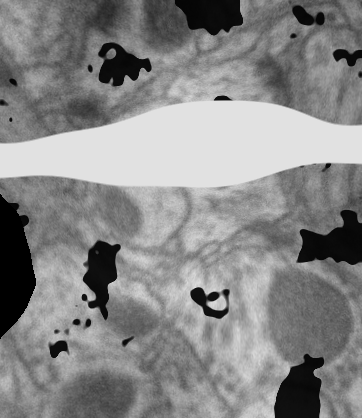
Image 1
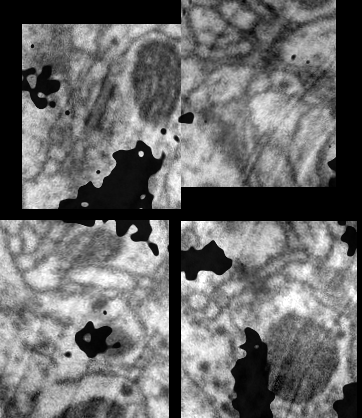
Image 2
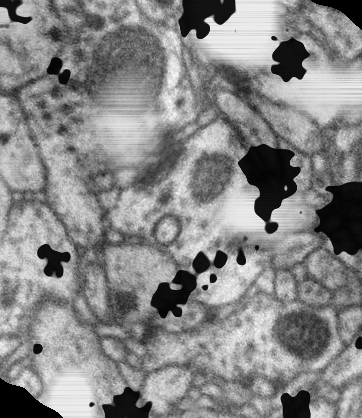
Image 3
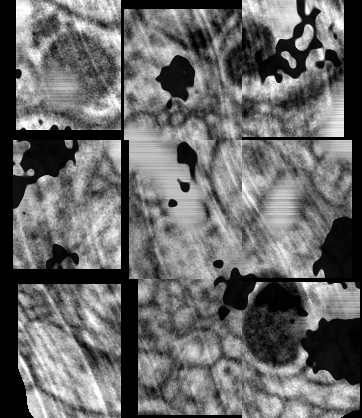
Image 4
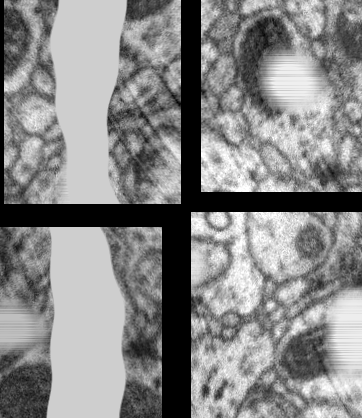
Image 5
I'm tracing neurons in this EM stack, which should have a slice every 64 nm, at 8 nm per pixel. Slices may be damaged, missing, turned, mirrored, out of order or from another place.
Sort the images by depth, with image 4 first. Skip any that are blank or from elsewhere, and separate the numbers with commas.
4, 5, 1, 2, 3

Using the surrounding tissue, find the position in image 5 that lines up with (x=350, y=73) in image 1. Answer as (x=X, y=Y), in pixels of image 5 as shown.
(x=15, y=232)

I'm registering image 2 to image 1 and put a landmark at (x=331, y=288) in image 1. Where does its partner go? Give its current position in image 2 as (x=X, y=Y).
(x=323, y=330)

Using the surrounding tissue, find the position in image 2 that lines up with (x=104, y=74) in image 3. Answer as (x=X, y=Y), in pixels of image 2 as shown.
(x=283, y=376)

